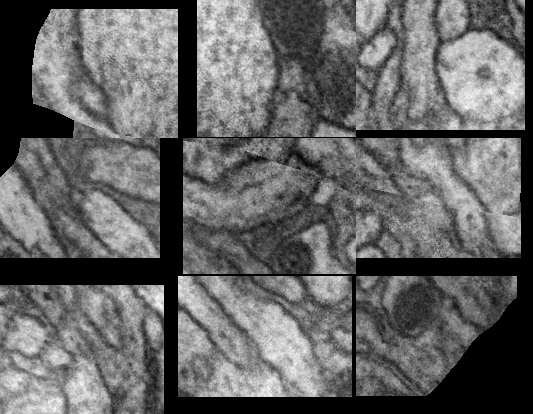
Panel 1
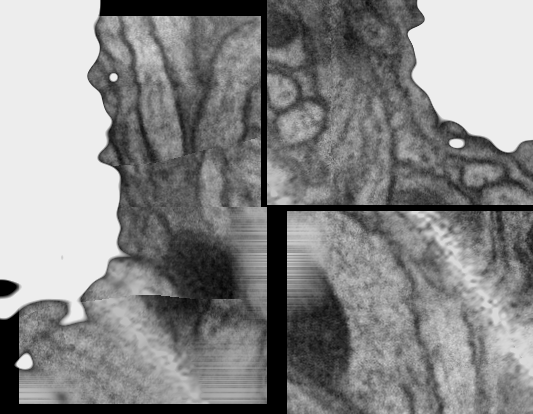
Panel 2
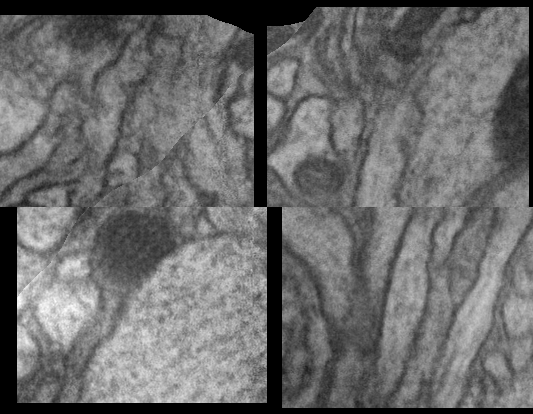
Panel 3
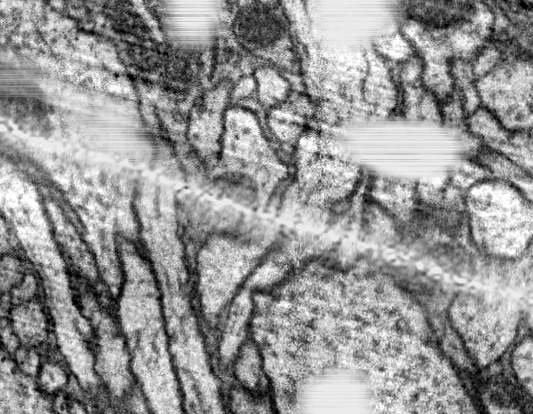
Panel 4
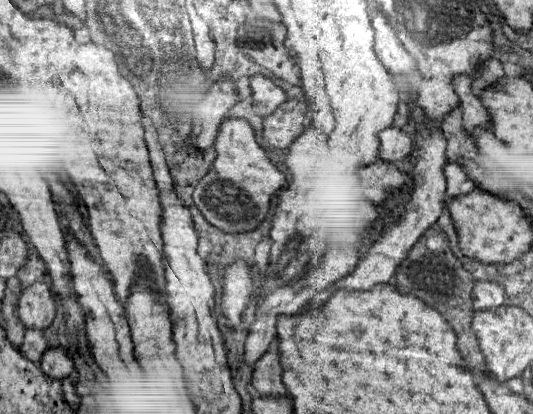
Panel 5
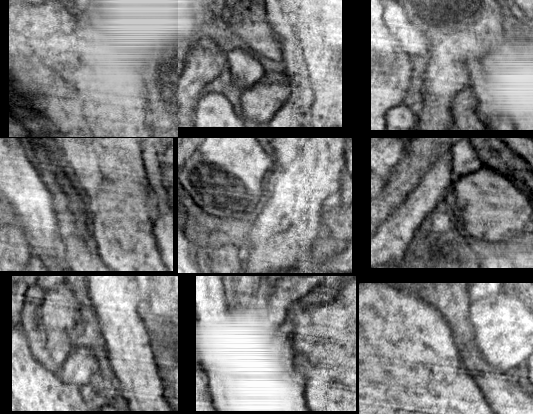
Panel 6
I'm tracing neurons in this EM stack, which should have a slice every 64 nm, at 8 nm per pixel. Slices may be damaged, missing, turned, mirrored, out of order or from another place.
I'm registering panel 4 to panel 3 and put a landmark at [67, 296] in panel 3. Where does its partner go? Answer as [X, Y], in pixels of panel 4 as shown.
[481, 316]

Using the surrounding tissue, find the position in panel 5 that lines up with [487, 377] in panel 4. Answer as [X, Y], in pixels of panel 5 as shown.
[507, 394]

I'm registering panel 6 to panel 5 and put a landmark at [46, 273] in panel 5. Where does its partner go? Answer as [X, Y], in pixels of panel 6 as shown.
[65, 283]

